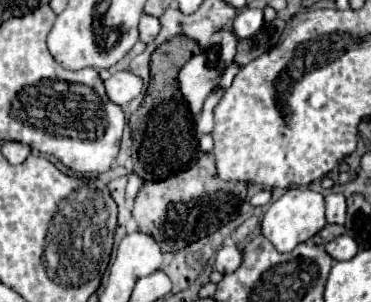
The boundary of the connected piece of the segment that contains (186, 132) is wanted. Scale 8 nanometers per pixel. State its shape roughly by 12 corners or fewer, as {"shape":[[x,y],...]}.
{"shape":[[186,35],[152,53],[148,93],[130,117],[134,171],[164,179],[198,159],[176,83],[196,53]]}

